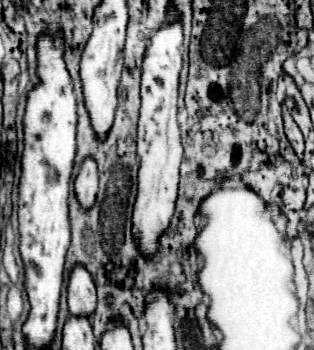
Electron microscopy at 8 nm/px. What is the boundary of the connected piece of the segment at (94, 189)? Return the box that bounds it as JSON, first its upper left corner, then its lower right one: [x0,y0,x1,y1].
[74,157,98,209]

